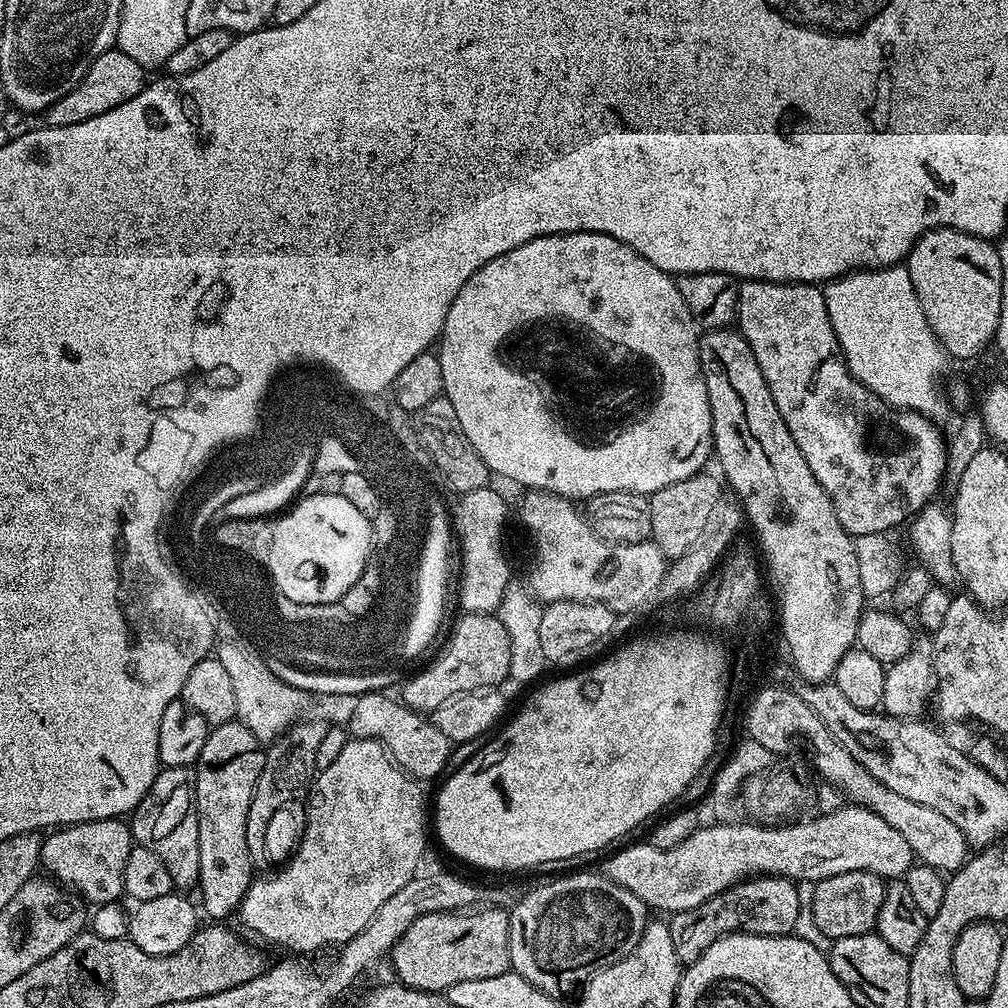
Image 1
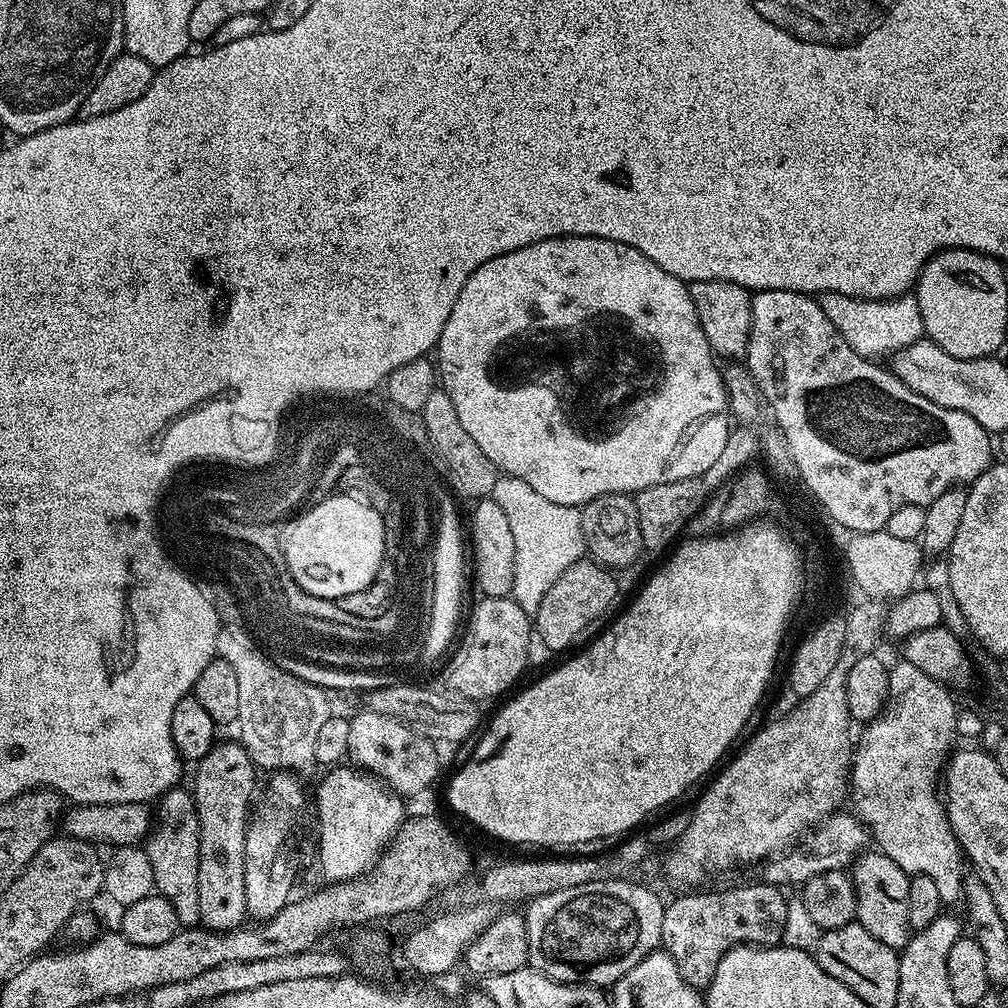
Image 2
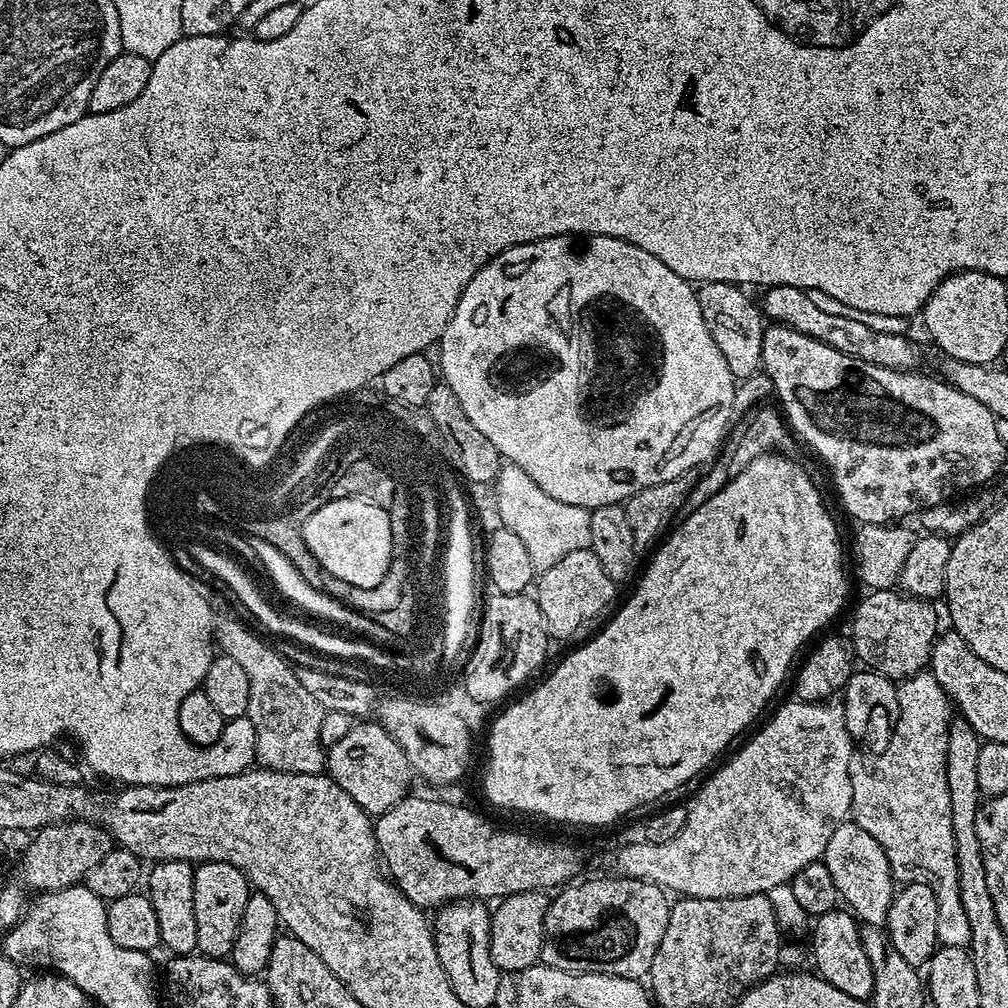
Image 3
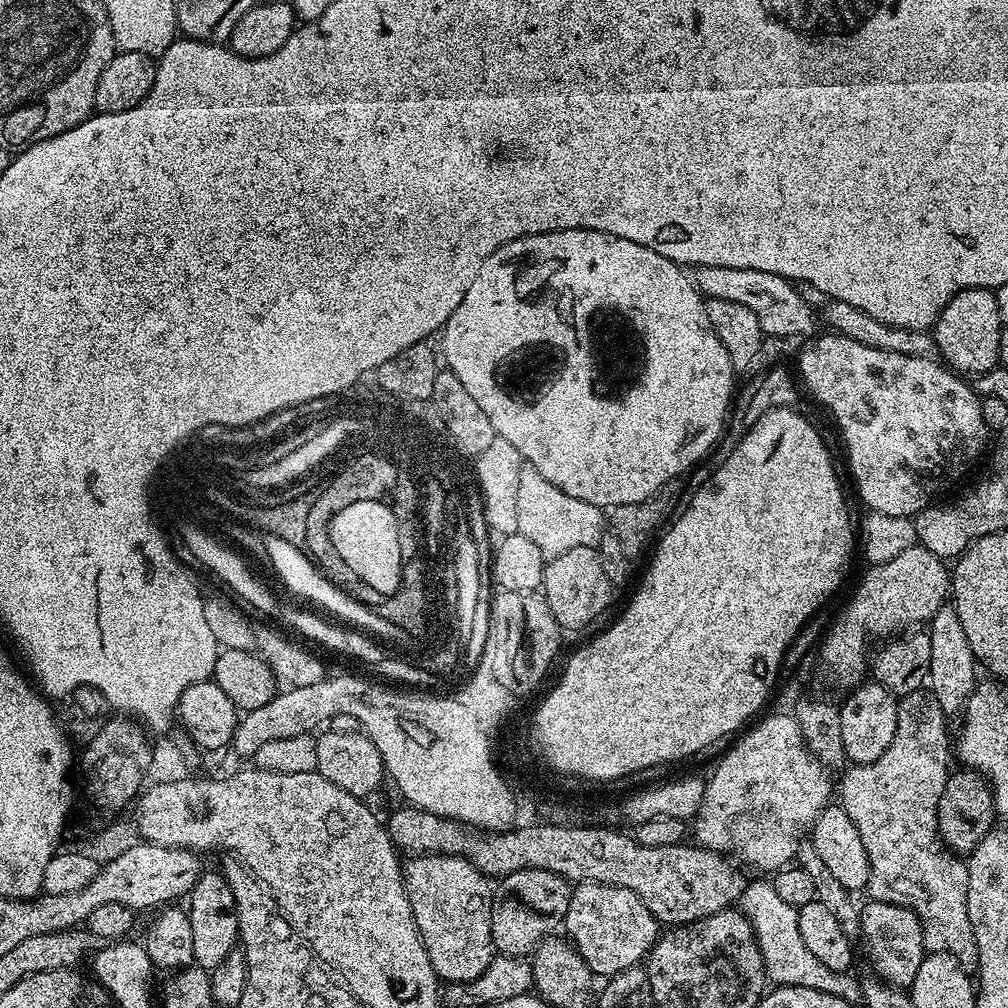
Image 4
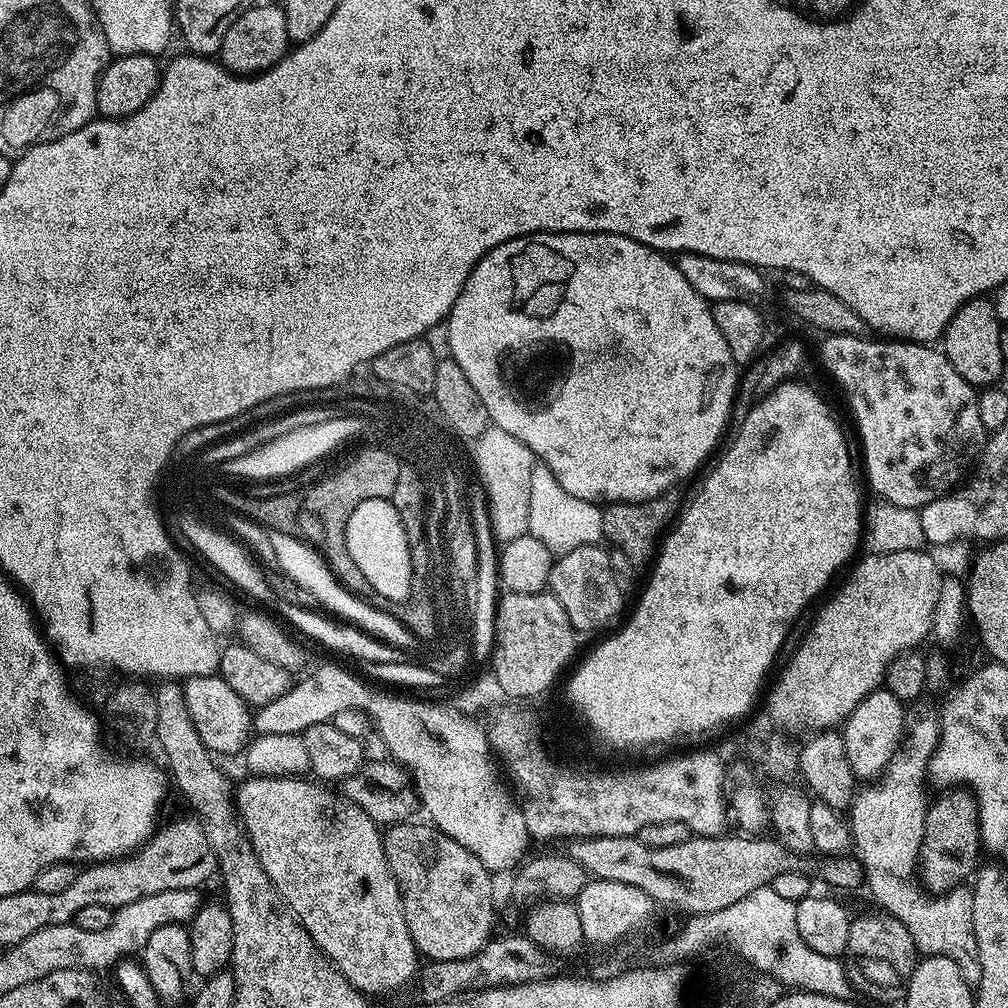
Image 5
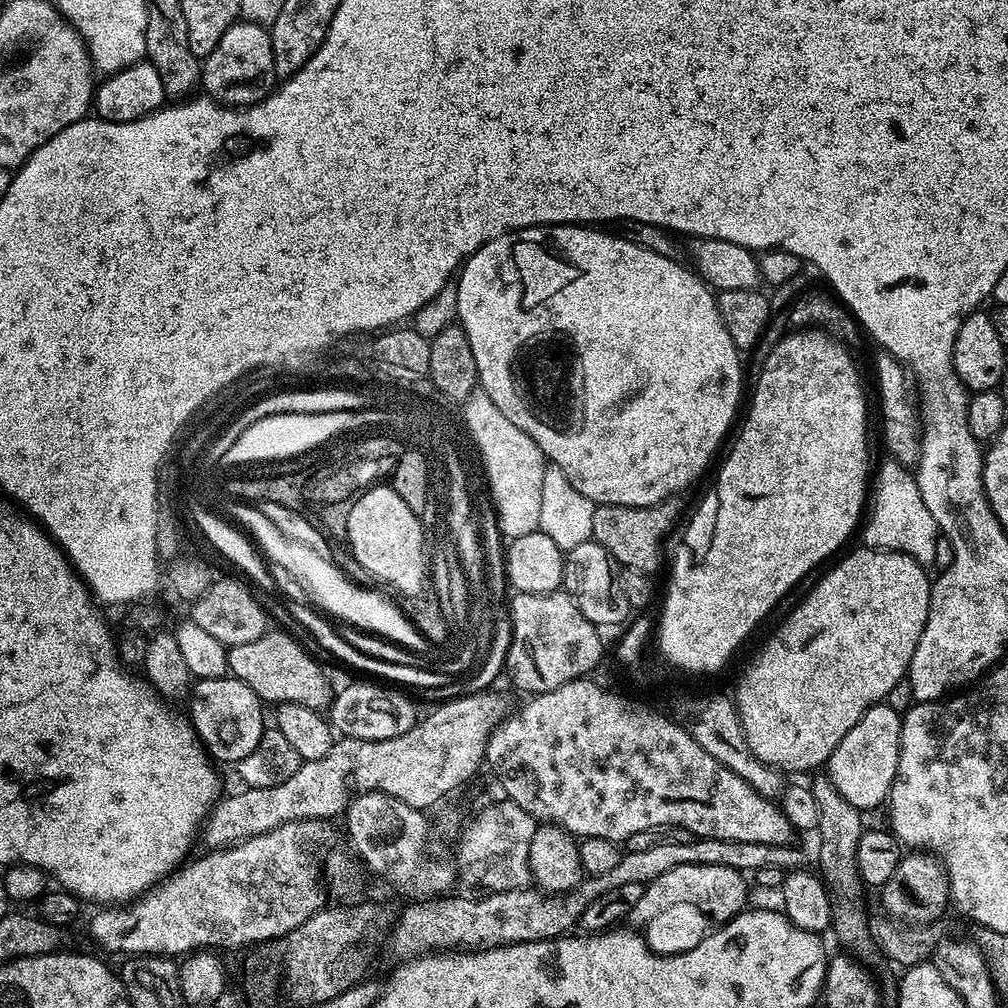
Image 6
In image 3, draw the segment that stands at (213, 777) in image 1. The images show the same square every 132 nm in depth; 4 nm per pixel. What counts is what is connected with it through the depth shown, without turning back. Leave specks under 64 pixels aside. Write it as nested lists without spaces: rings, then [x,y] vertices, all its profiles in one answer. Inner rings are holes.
[[[205,860],[195,865],[194,874],[194,919],[198,925],[196,952],[201,956],[212,956],[222,960],[232,955],[234,938],[242,922],[242,910],[250,895],[248,879],[242,870],[226,862]]]

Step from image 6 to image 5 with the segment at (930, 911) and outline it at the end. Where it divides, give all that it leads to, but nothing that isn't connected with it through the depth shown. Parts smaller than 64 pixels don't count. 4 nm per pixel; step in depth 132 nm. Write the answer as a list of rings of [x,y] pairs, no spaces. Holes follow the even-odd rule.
[[[944,790],[940,800],[932,800],[924,819],[924,837],[918,859],[918,876],[923,887],[932,894],[943,894],[959,888],[964,879],[977,871],[976,855],[982,852],[980,842],[980,815],[976,800],[967,790]]]

